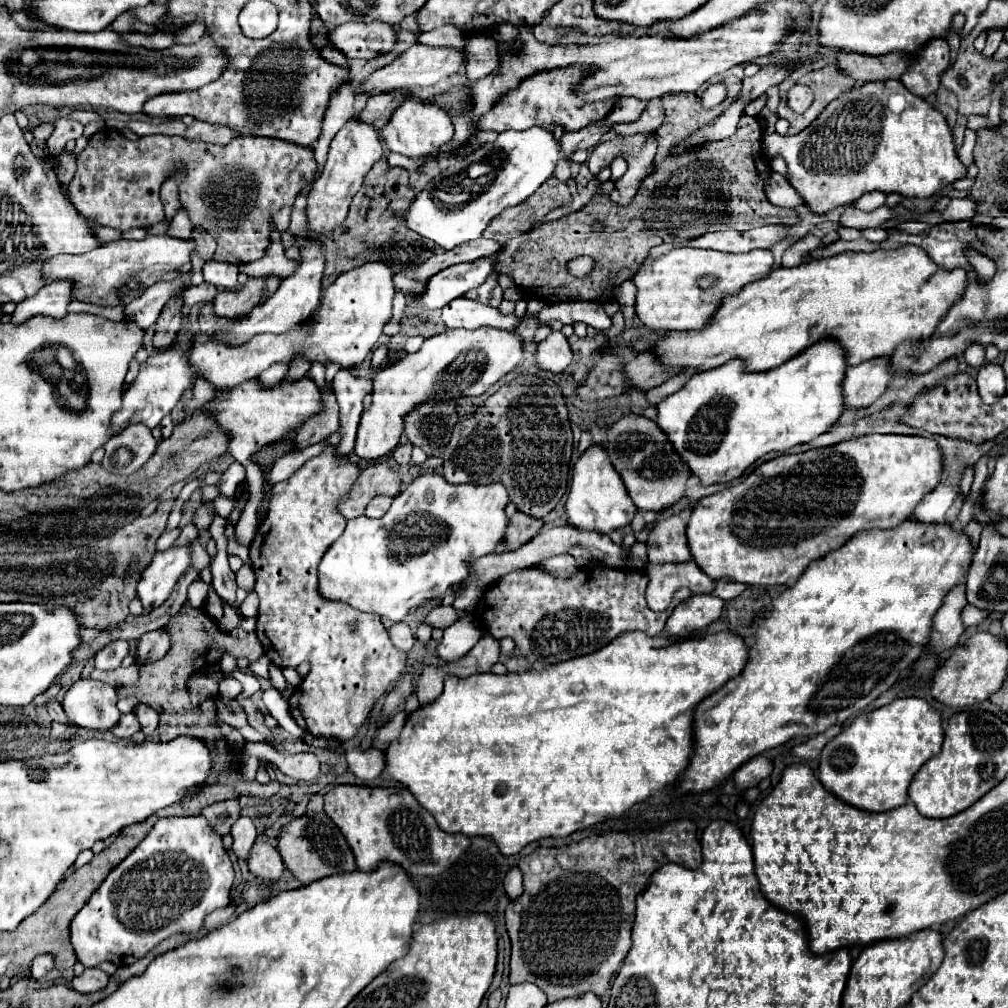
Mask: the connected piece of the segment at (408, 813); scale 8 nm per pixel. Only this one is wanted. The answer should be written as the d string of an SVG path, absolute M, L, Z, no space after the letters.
M333 785L325 795L325 813L347 837L361 871L375 871L377 865L389 861L403 867L411 879L435 877L449 869L461 853L471 847L467 835L443 833L431 813L427 813L407 789L395 793L387 787Z

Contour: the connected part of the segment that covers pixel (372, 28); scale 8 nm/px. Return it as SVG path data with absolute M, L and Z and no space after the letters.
M381 21L371 25L347 23L329 29L327 39L347 59L371 59L395 45L395 31L389 25L381 25Z

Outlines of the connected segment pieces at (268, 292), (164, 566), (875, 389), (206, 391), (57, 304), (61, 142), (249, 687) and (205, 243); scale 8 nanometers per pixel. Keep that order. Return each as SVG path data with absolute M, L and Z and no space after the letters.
M269 275L269 279L265 281L265 291L263 291L263 297L261 297L261 301L259 303L265 303L275 291L277 291L277 287L279 287L279 283L281 283L281 277L277 277L277 275Z
M171 547L157 553L151 565L143 571L137 585L137 597L145 611L153 611L167 601L177 579L185 569L191 567L191 547Z
M879 357L865 361L863 365L845 371L843 379L843 405L845 409L869 407L881 393L885 393L887 383L895 375L891 373L889 359Z
M199 377L195 379L195 389L193 389L193 399L189 399L189 401L185 401L185 413L195 413L197 409L201 409L205 403L209 403L211 399L215 399L215 395L217 395L219 391L211 385L211 383L207 383L207 381L201 381Z
M55 281L41 287L37 295L17 303L17 309L11 315L11 323L25 323L35 315L51 315L55 319L63 319L67 315L69 301L67 285L63 285L63 281Z
M69 115L59 117L53 123L53 127L55 127L53 135L47 139L47 149L49 149L49 155L53 155L53 157L57 157L67 147L67 143L71 143L83 135L83 125L75 119L71 119Z
M235 669L233 673L229 673L229 675L233 675L233 677L239 677L239 681L245 685L245 697L251 697L251 693L255 691L255 685L257 685L257 691L261 689L259 687L259 681L255 681L255 677L253 675L245 675L243 671L239 671L239 669Z
M195 229L193 239L197 243L197 251L203 257L203 261L211 261L213 253L215 253L215 239L211 235L207 235L203 229Z

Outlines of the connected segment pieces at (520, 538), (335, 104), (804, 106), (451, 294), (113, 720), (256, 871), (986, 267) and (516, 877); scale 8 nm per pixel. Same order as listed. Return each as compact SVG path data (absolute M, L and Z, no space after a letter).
M515 511L515 515L509 519L507 523L507 529L505 529L505 537L503 537L503 543L505 543L505 551L515 551L519 549L521 545L529 543L537 531L543 527L543 521L539 519L533 519L533 517L527 517L525 513L521 511Z
M351 81L339 85L329 99L325 117L323 117L323 127L321 127L321 135L317 139L317 143L313 145L313 153L315 153L315 161L317 161L317 173L313 177L313 181L319 177L319 173L323 171L325 159L327 159L327 151L329 151L329 143L331 139L337 135L337 131L351 119L355 117L355 107L353 107L355 95L353 95L353 87Z
M793 85L787 91L787 105L795 113L805 113L811 103L813 103L813 91L809 87L805 87L805 85Z
M491 259L459 263L449 269L443 269L431 283L427 283L427 293L423 297L409 297L405 315L413 317L419 313L429 313L445 307L457 297L463 297L469 289L479 287L491 275Z
M79 679L65 693L63 709L73 725L85 729L107 731L113 729L121 717L115 687L93 679Z
M259 841L251 847L247 865L253 875L261 879L269 879L269 881L277 881L283 873L283 859L279 851L265 841Z
M967 249L967 259L976 271L979 273L979 277L982 283L989 281L989 279L995 274L995 262L985 255L981 255L973 249Z
M511 869L509 871L509 875L504 879L504 887L511 901L515 901L523 893L523 879L521 879L521 871L519 869Z

